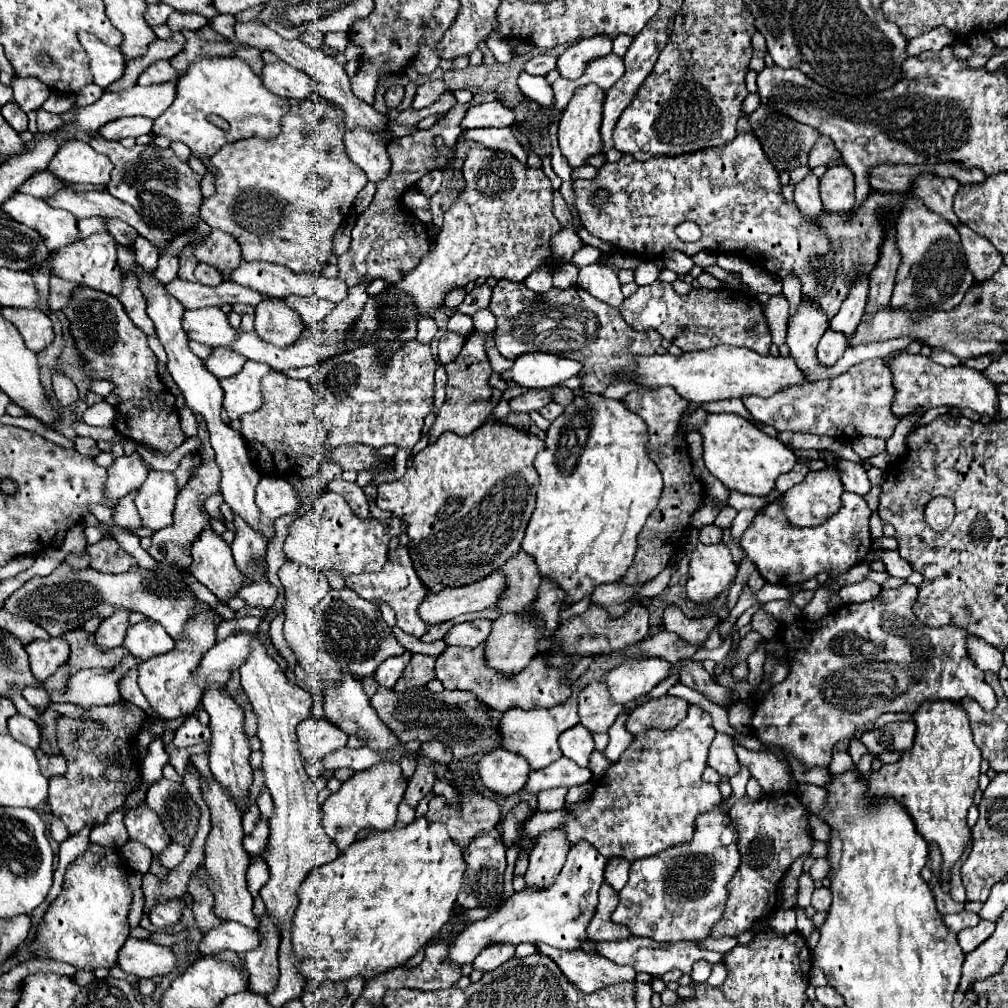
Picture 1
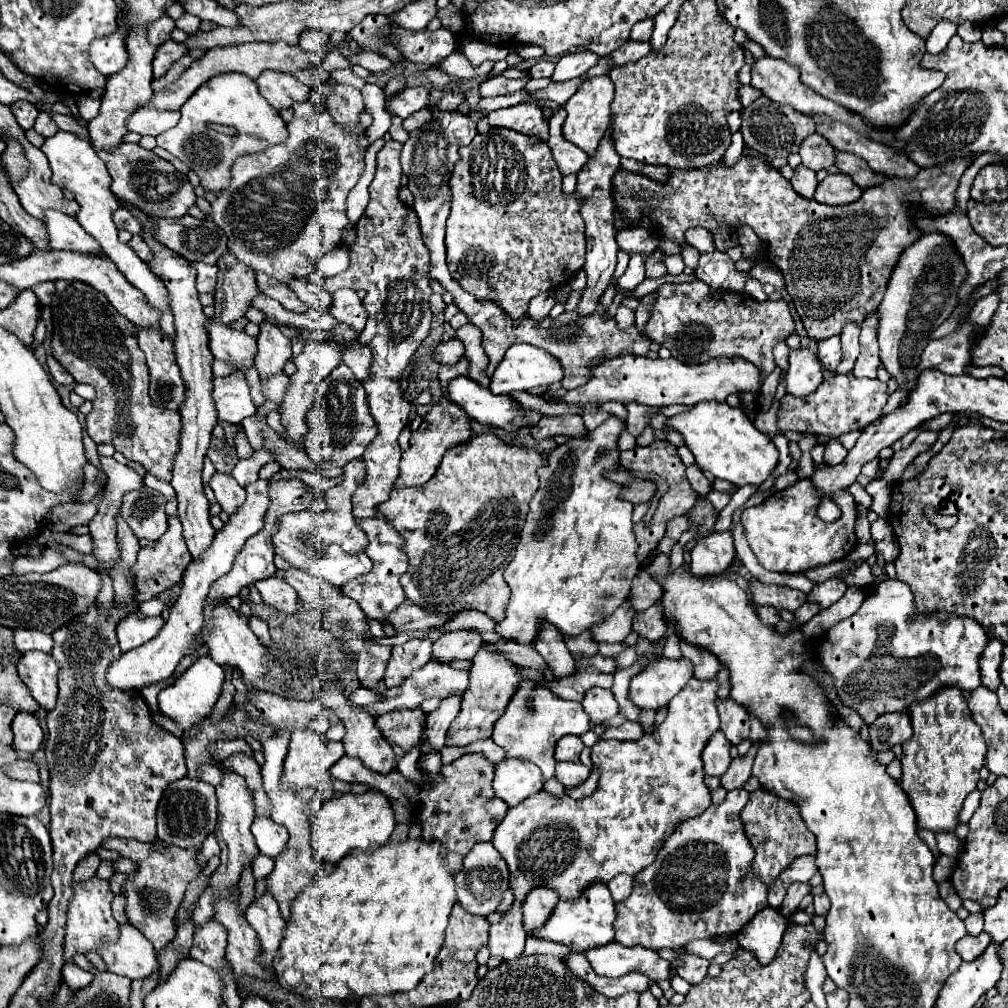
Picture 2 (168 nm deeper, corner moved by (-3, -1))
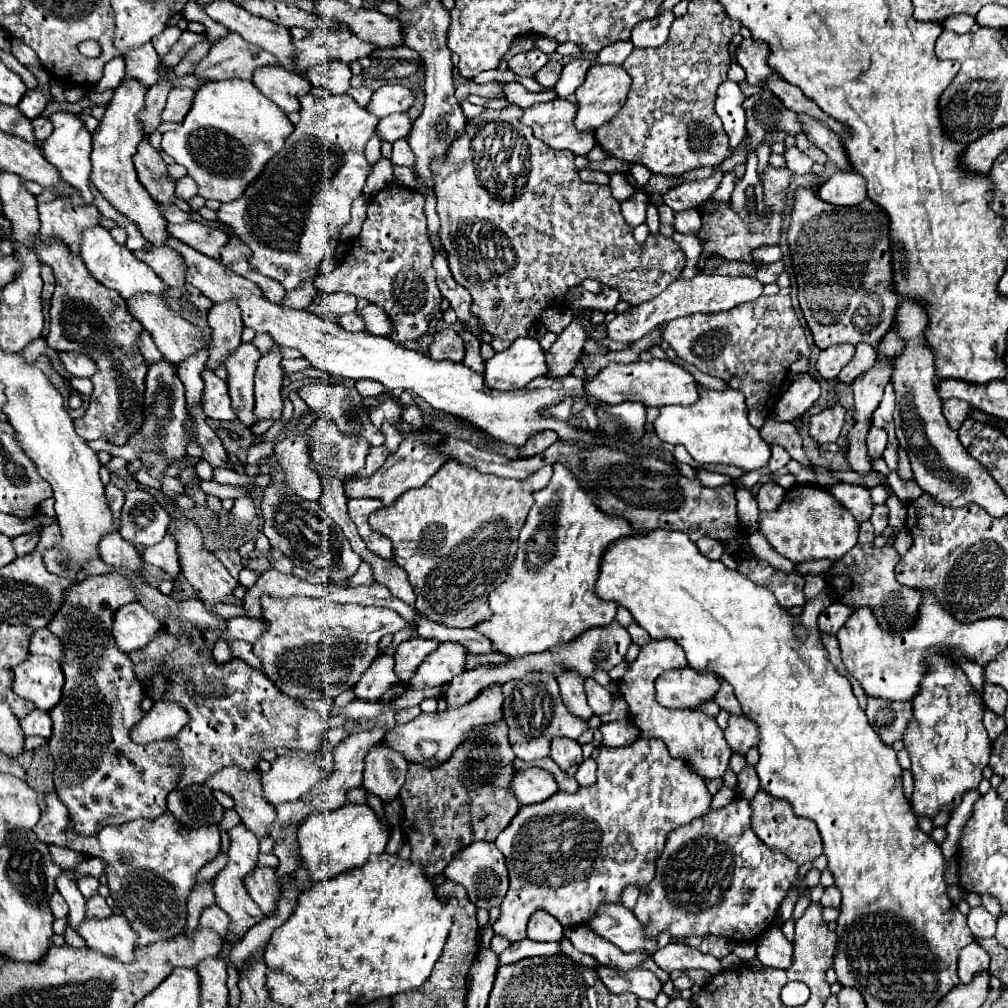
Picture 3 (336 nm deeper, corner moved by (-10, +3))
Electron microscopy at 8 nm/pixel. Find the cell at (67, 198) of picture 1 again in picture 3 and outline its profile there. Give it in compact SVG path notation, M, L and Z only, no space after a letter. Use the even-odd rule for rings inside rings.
M195 221L181 223L181 225L169 223L167 231L171 237L175 237L175 239L183 241L185 245L197 249L199 253L203 253L207 257L215 257L215 259L221 257L219 251L229 239L225 231L221 231L217 227L207 227L207 225L195 223Z

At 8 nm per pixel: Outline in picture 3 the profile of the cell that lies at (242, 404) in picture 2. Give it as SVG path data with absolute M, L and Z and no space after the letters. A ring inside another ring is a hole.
M211 369L203 371L205 391L203 391L203 413L209 419L219 421L235 421L237 415L231 409L231 397L227 389L227 381L219 379Z

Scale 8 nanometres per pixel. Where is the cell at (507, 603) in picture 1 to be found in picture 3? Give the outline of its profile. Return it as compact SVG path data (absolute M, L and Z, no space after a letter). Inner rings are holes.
M563 669L557 673L557 683L559 683L561 697L563 697L563 703L567 705L567 709L571 709L571 713L575 713L587 721L593 715L593 711L587 705L585 691L583 691L585 679L579 677L579 673L573 669Z

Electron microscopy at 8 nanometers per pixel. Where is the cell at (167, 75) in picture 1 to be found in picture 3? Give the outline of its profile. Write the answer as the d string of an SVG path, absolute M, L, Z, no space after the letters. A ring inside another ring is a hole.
M185 31L181 37L179 37L179 41L171 47L171 51L163 57L163 65L165 67L175 67L181 59L183 59L183 55L195 45L195 43L199 43L199 41L203 41L203 37L205 35L197 35L197 33L191 33L191 31Z

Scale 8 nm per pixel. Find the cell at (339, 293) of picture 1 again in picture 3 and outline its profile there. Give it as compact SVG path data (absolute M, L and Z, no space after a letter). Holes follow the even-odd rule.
M371 303L365 305L363 309L359 309L357 315L363 317L365 329L367 329L369 333L387 335L387 333L391 331L391 321L389 321L389 317L387 317L379 307L375 307L375 305L371 305Z

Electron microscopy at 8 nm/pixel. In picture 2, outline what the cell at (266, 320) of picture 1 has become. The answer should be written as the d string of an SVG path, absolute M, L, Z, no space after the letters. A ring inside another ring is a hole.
M262 323L258 335L258 353L254 357L254 367L260 375L260 381L264 381L264 377L280 373L290 357L290 339L284 337L278 327Z

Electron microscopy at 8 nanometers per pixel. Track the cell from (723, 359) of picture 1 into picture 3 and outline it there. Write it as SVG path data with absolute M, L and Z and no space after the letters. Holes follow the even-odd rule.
M667 359L633 361L633 363L611 363L595 379L585 383L585 393L597 401L617 405L623 401L639 401L645 407L665 405L693 405L699 399L699 383L681 365Z

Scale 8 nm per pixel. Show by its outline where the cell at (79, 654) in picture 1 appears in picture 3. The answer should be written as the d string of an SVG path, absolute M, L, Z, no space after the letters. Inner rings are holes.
M145 567L139 569L119 569L115 573L85 577L81 583L67 593L61 613L51 621L49 631L57 635L63 643L61 667L65 673L63 697L49 711L53 721L53 735L49 739L49 751L55 761L53 781L61 803L69 809L71 831L79 835L97 835L105 825L123 825L137 819L153 821L167 811L167 795L175 789L183 775L183 765L179 745L175 739L161 739L153 743L135 743L129 733L143 719L141 701L145 699L143 685L135 677L133 663L127 653L123 653L113 637L113 617L119 607L135 603L137 593L129 577L145 579Z

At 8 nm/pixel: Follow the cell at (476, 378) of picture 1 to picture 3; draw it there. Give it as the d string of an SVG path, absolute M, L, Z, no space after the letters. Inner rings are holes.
M417 431L415 437L403 439L403 443L399 445L399 451L395 455L389 455L387 461L383 463L383 467L373 477L347 481L345 495L347 497L377 497L383 501L383 505L391 505L401 493L423 487L427 483L427 479L433 477L447 461L449 461L449 457L445 453L439 453L439 449L433 443L425 443Z

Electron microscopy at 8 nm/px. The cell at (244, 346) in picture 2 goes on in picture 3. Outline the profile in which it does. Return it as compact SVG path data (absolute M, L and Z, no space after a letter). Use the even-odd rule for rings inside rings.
M241 343L225 361L223 365L229 371L229 393L233 401L233 409L237 419L247 427L257 423L255 415L255 389L253 389L253 375L257 369L261 353L253 343Z

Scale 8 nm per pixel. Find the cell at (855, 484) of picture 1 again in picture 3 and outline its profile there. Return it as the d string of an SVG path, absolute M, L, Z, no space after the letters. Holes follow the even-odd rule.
M833 405L809 419L809 433L819 443L835 443L843 427L843 417L845 409L841 405Z

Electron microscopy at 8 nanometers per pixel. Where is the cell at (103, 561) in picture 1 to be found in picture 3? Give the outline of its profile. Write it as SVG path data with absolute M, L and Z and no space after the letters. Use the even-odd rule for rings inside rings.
M109 483L109 485L105 485L105 495L107 495L107 505L109 505L109 509L115 515L115 523L119 523L121 507L125 503L125 493L119 487L115 487L113 483Z

